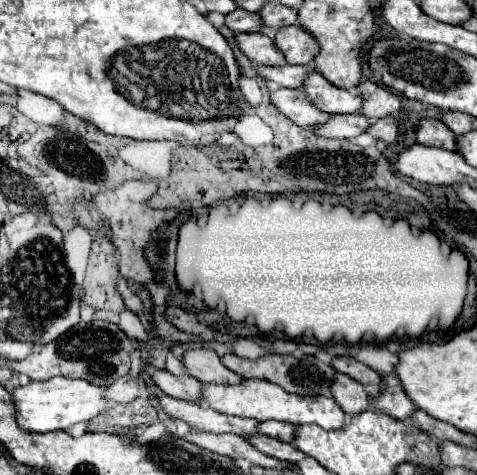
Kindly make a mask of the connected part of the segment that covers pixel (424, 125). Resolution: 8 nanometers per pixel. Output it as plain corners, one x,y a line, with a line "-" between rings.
424,118
424,120
420,120
416,140
422,146
436,146
436,148
444,148
444,150
456,150
458,136
444,122

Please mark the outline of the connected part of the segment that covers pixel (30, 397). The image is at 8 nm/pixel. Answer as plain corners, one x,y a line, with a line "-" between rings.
54,378
44,382
30,382
28,386
20,386
12,394
16,404
16,420
24,430
30,432
50,432
50,430
66,430
78,422
90,422
98,414
110,408
110,402
104,400
104,388
98,384
88,384
88,380
72,380
72,378

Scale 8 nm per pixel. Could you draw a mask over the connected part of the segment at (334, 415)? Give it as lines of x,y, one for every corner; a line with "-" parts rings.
244,380
236,386
220,386
220,384
208,384
204,388
204,400
206,406
230,414
230,416
244,416
244,418
256,418
260,422
264,420
284,420
292,422
296,426
300,424
318,424
324,430
340,430
348,422
346,412
332,400
332,396
300,396
300,394
288,394
284,388
266,382
266,380

